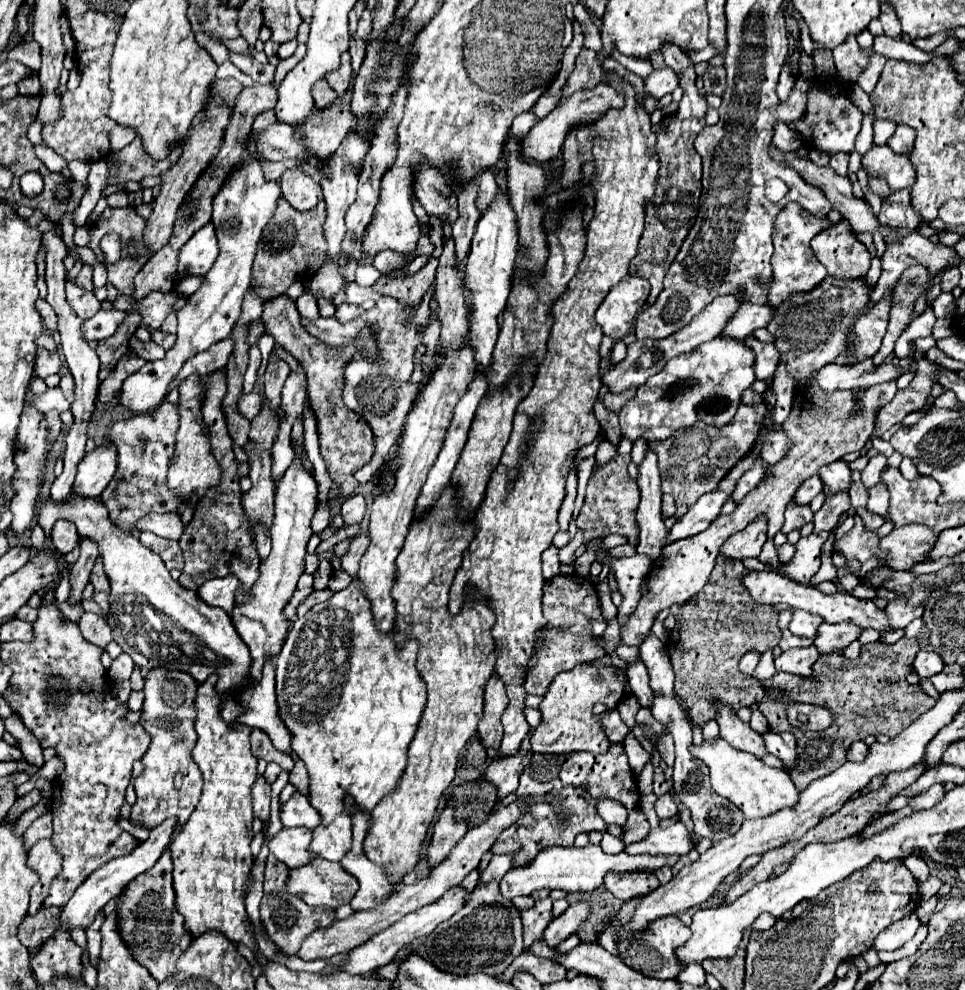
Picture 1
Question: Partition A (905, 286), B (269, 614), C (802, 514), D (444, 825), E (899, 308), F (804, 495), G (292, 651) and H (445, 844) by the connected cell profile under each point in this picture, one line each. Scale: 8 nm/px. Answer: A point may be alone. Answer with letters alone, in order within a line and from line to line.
A E
B
C
D H
F
G

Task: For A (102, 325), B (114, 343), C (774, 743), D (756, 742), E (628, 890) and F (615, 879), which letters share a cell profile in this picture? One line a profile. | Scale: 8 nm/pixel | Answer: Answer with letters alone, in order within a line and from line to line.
A
B
C
D
E F

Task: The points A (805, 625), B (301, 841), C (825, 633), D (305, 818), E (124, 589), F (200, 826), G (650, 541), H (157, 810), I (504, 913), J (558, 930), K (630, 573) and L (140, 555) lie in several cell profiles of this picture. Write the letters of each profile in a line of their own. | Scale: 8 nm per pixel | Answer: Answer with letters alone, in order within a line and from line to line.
A
B
C
D
E L
F
G
H
I
J
K

